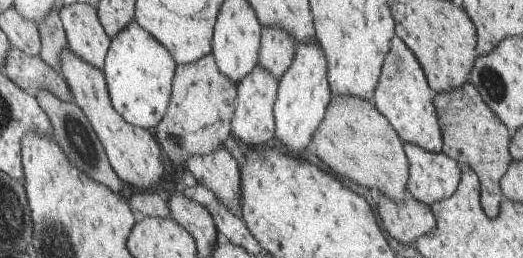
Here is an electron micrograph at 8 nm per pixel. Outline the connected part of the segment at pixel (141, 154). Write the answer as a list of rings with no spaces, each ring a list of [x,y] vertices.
[[[69,45],[62,49],[61,67],[62,75],[73,93],[73,101],[86,113],[117,175],[133,187],[141,187],[143,190],[162,189],[162,145],[154,131],[125,121],[114,108],[104,70],[79,57]]]

